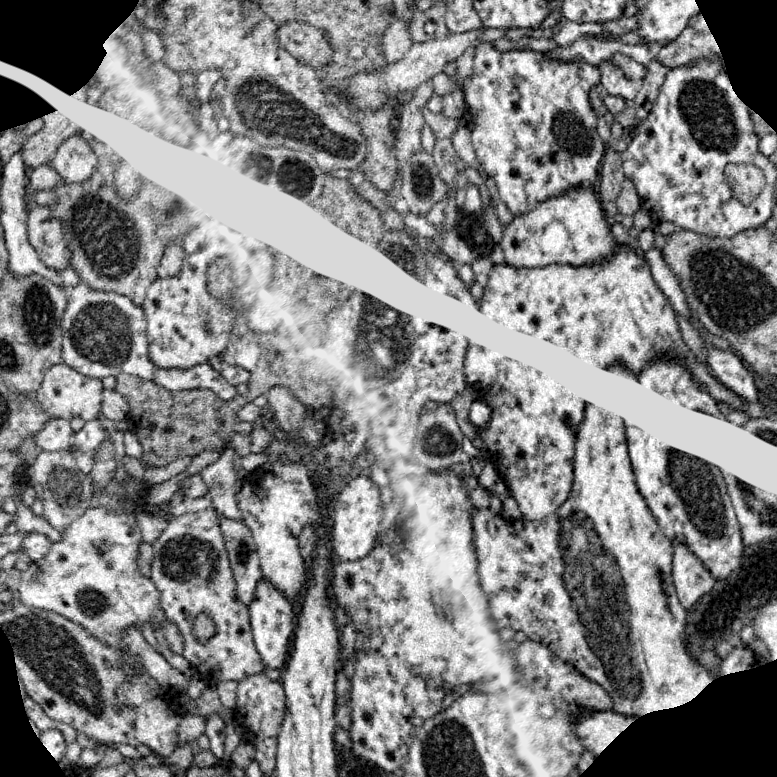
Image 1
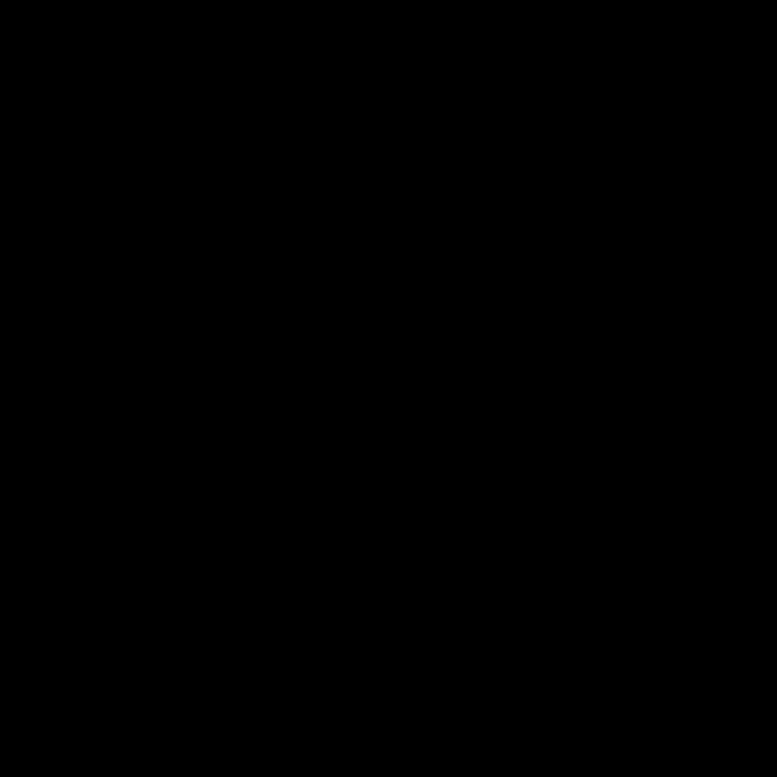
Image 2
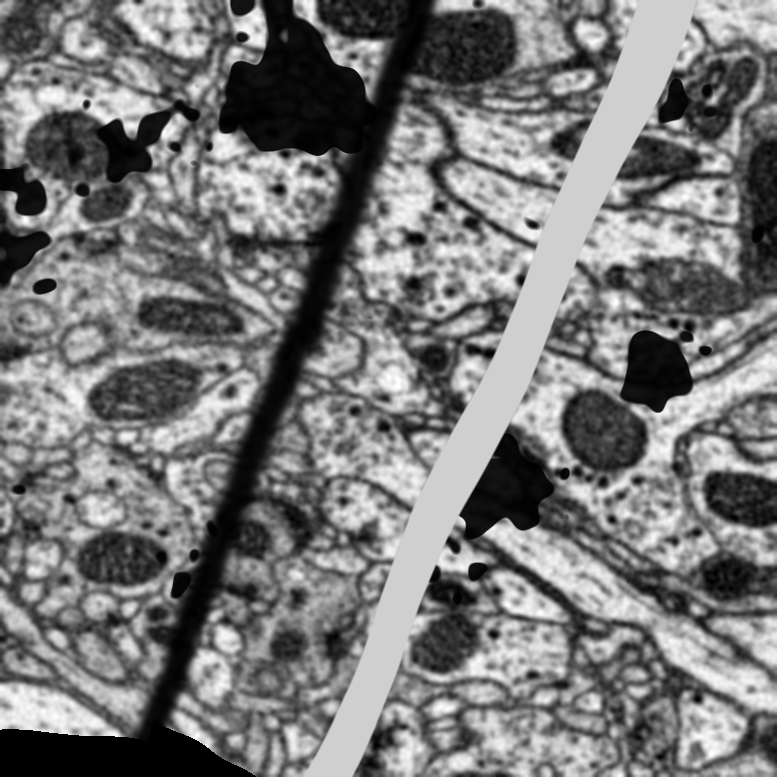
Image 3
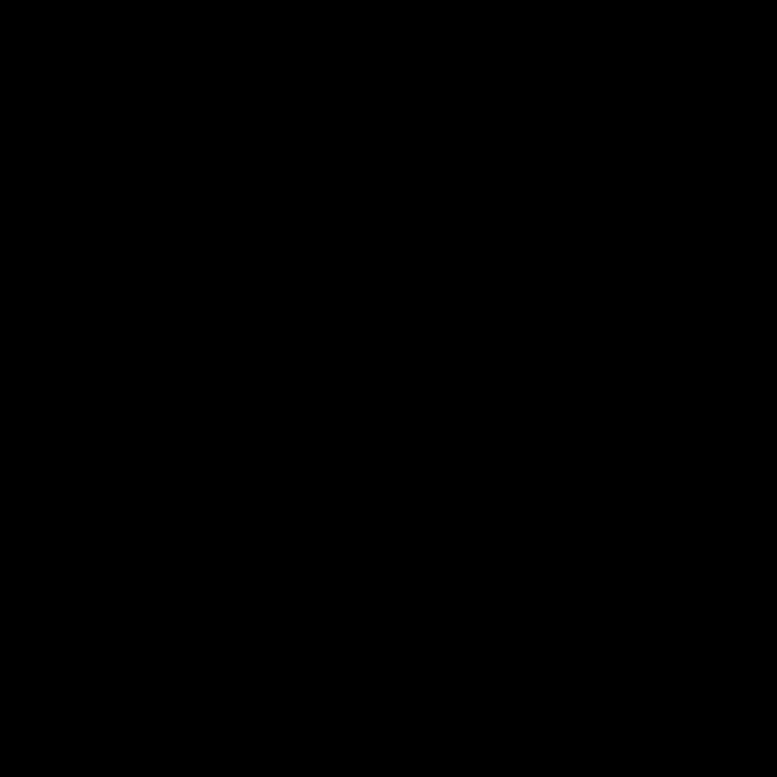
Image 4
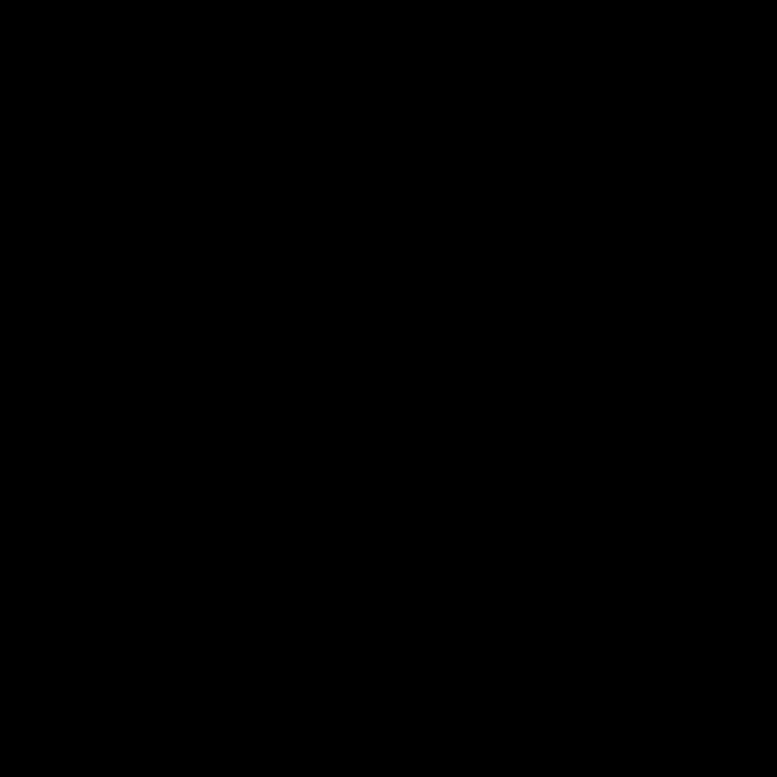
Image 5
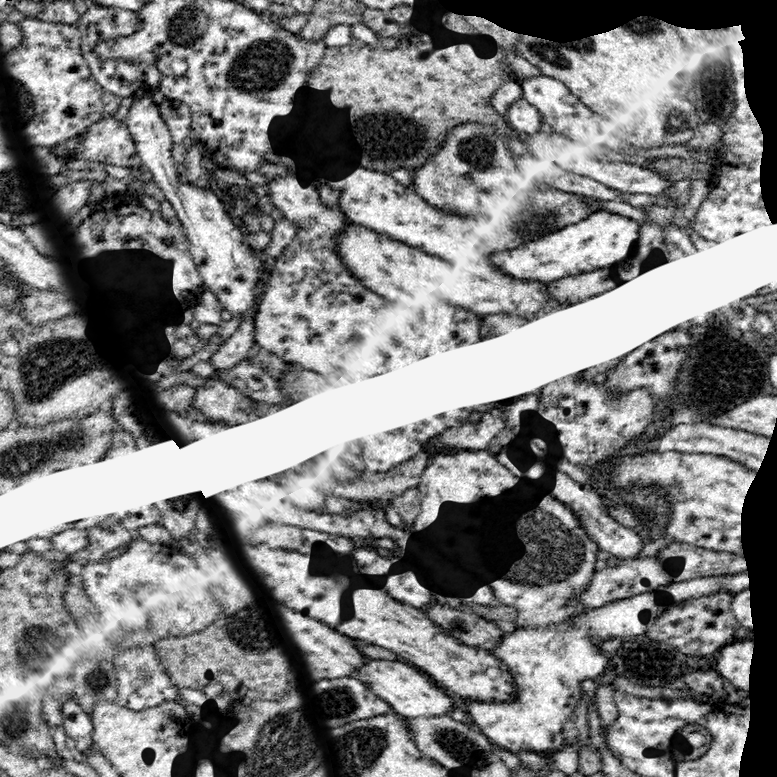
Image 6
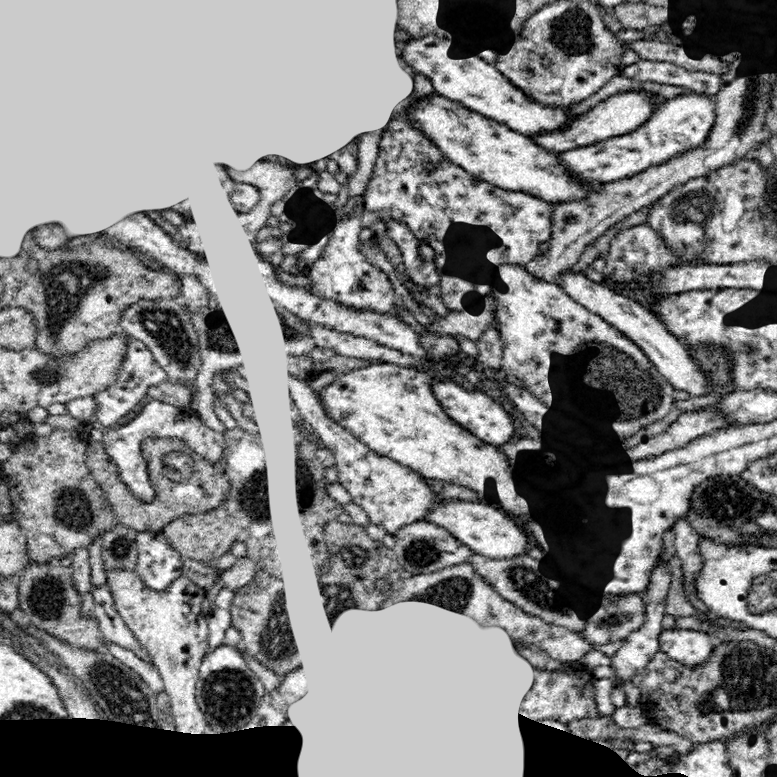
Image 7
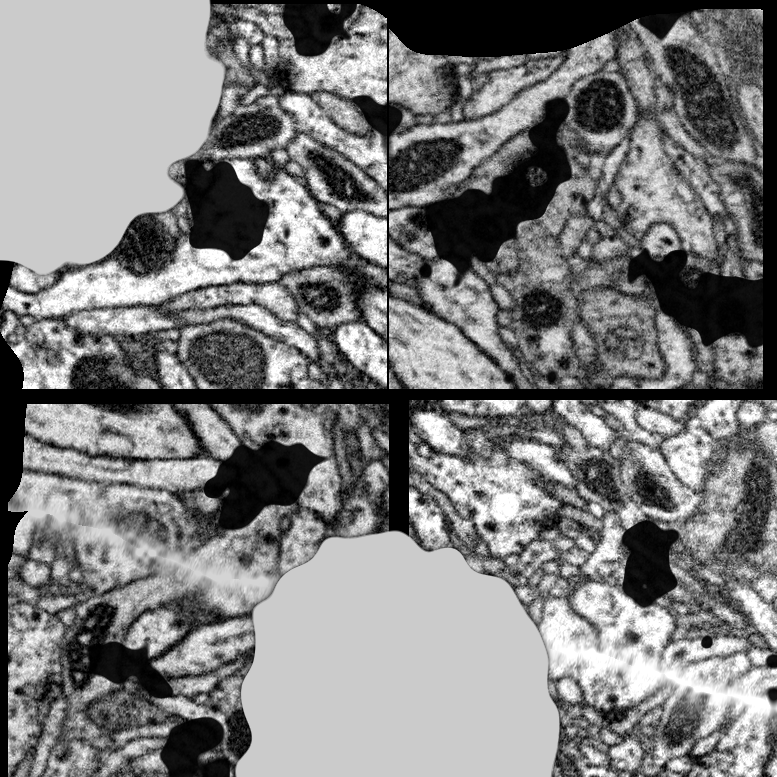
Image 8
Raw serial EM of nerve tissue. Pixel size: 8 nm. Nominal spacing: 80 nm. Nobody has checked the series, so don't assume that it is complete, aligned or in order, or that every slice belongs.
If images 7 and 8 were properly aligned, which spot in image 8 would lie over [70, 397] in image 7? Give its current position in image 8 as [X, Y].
[751, 429]

